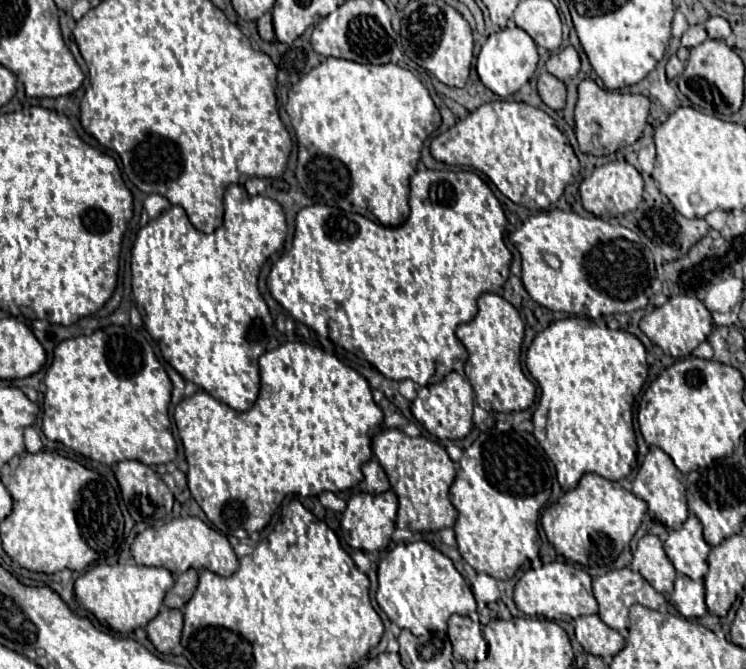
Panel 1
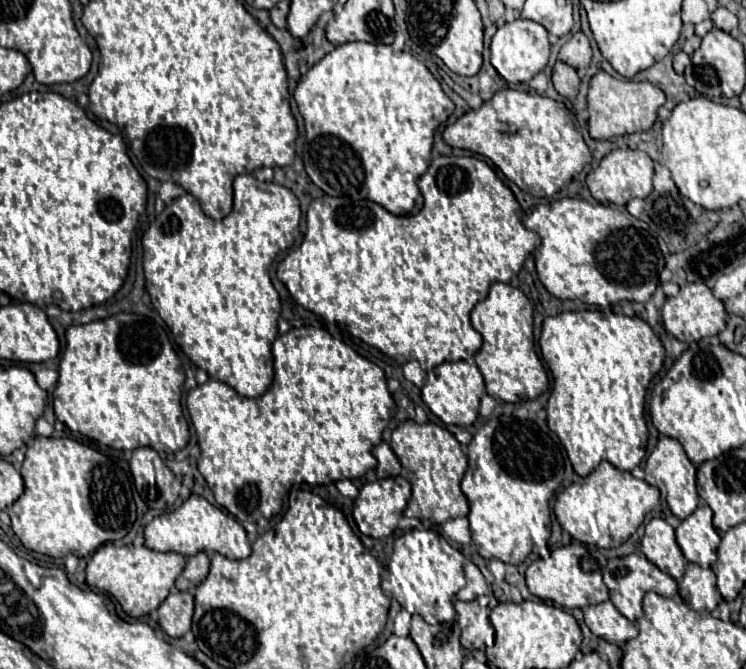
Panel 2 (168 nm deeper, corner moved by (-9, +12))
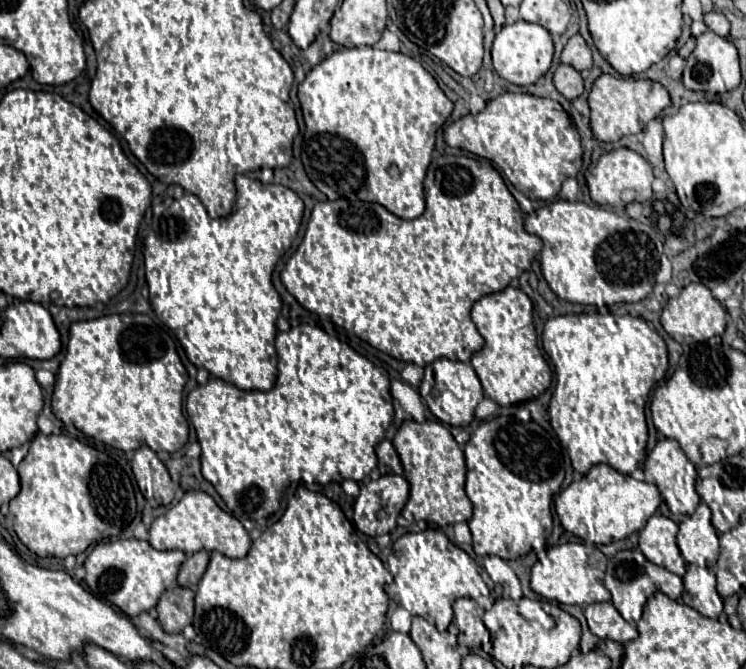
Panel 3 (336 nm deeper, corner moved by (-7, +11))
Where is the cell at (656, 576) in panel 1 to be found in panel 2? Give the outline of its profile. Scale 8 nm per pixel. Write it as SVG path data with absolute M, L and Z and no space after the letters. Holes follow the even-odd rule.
M653 518L645 526L641 552L671 578L679 580L683 576L687 560L675 542L675 530L663 518Z

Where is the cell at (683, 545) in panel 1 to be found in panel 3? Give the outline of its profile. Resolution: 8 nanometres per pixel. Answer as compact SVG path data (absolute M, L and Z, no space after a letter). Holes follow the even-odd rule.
M701 503L697 511L679 525L677 545L687 563L717 569L719 557L719 536L711 525L711 509Z

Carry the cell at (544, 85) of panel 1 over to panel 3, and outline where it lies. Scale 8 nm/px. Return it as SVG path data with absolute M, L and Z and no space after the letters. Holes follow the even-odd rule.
M559 65L559 69L555 71L555 77L553 77L553 83L555 83L557 91L569 101L577 99L583 93L581 73L575 71L571 65Z

